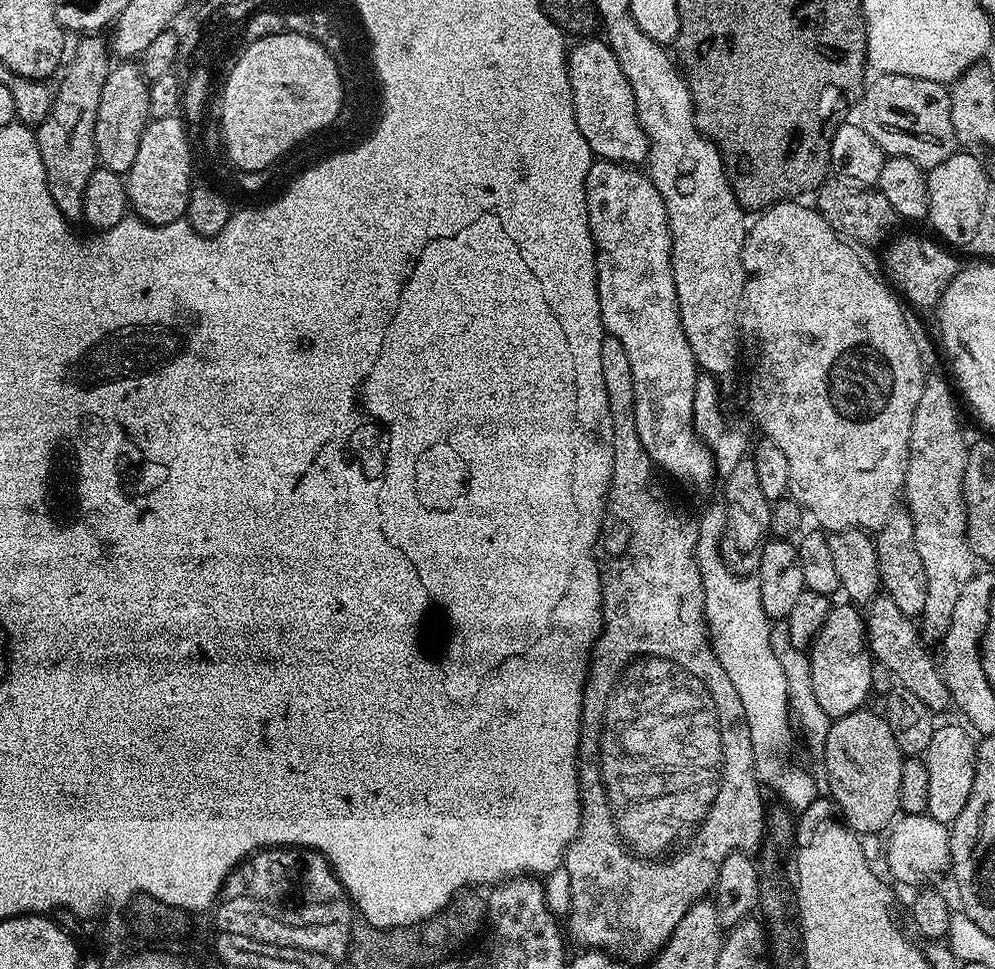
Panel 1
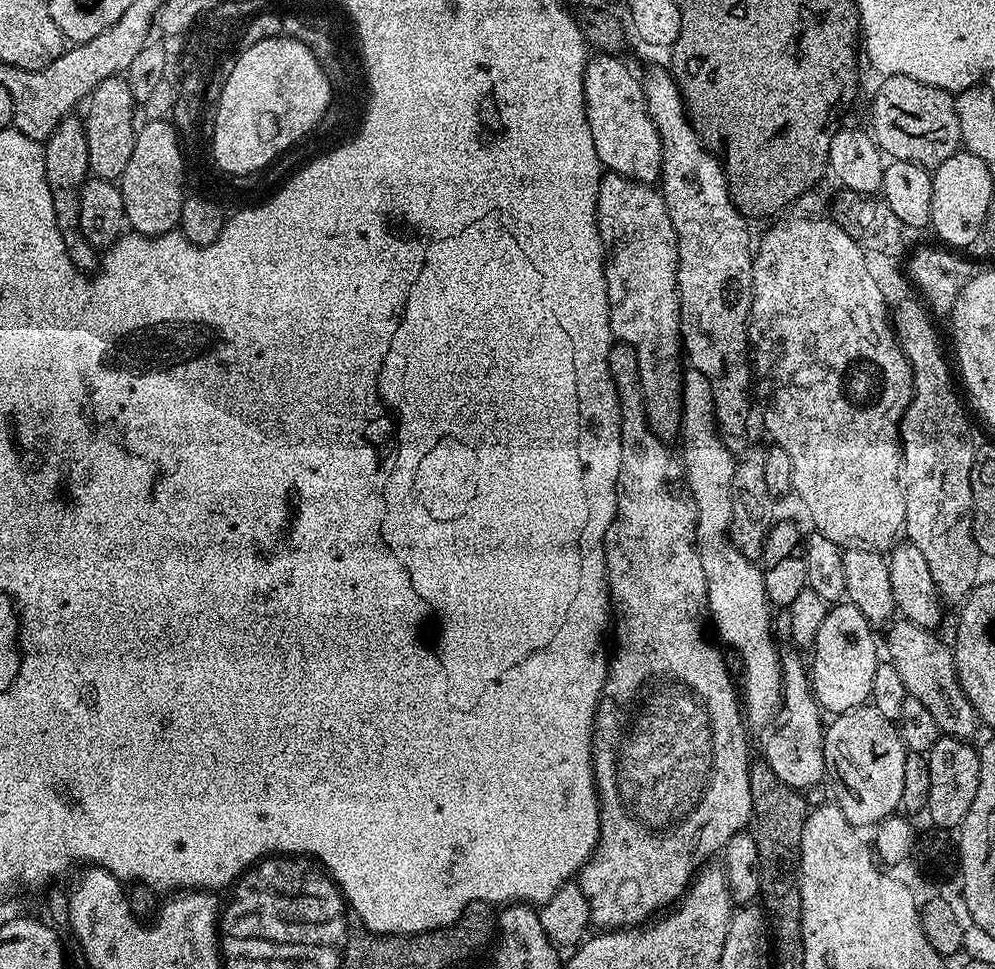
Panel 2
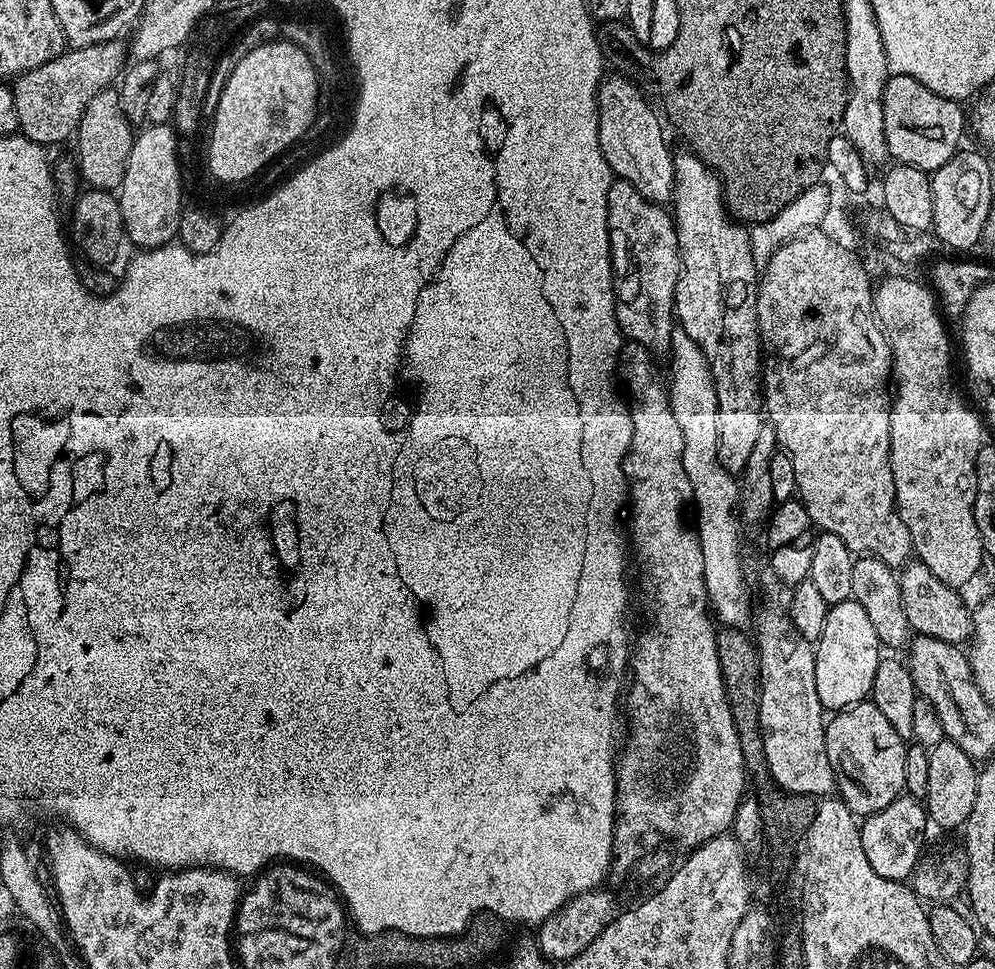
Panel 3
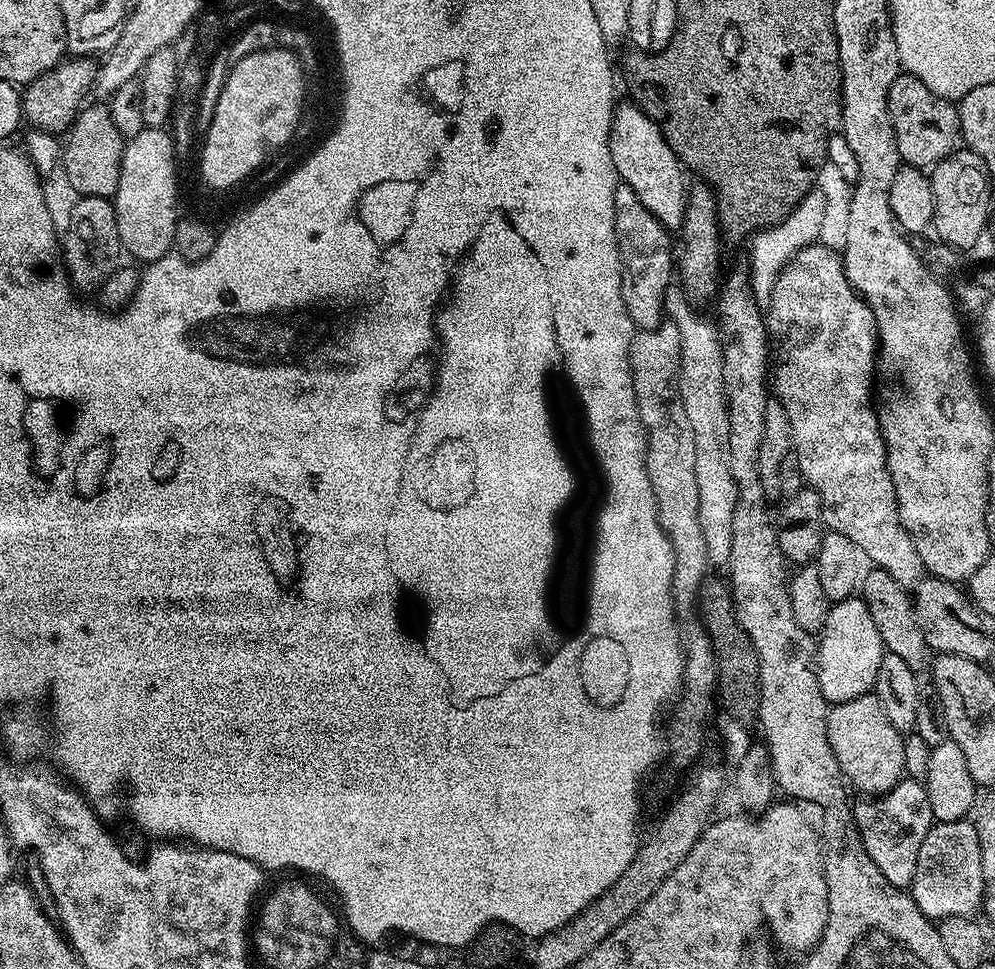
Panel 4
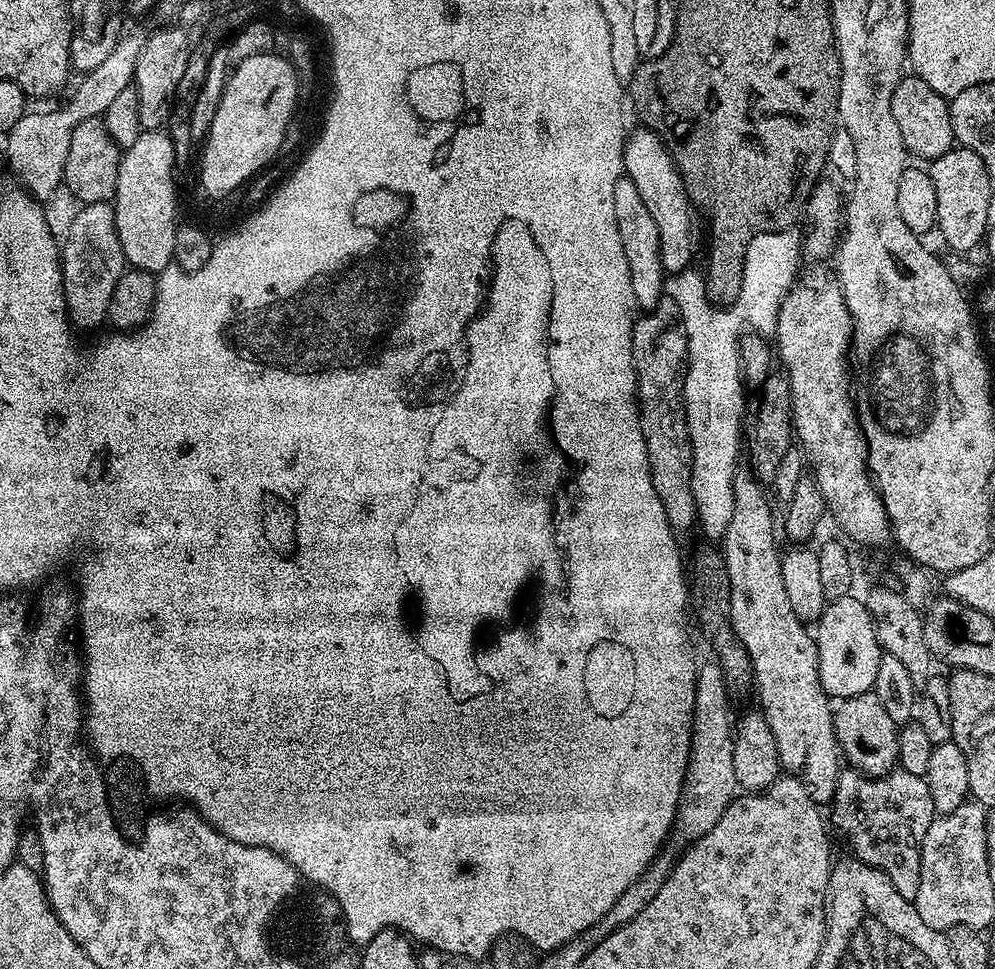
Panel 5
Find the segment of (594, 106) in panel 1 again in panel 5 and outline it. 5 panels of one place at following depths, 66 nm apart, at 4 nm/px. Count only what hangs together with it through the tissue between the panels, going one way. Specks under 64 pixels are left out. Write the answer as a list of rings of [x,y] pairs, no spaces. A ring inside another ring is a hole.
[[[637,127],[637,132],[629,131],[624,142],[623,175],[638,186],[638,194],[646,205],[646,210],[654,217],[654,226],[658,226],[658,242],[662,254],[662,266],[665,273],[684,271],[692,261],[692,216],[688,192],[672,155],[668,152],[660,137],[649,128]]]

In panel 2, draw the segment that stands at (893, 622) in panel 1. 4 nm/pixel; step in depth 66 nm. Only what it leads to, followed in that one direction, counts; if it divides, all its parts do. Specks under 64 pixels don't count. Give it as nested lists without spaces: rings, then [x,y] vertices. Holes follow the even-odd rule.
[[[903,618],[897,619],[887,632],[887,659],[901,675],[902,686],[906,686],[908,695],[918,698],[918,702],[922,702],[922,706],[930,710],[930,715],[934,718],[934,722],[938,722],[943,735],[971,741],[972,735],[976,732],[978,717],[975,706],[965,692],[965,685],[961,683],[960,676],[956,672],[953,649],[948,644],[944,645],[936,637],[935,631]]]

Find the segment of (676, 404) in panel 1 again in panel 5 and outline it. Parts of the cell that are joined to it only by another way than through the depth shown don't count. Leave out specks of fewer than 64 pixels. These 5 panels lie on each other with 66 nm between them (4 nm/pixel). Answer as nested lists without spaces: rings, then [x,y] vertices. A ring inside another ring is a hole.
[[[627,178],[614,182],[614,218],[618,222],[618,234],[622,238],[622,250],[626,250],[626,262],[630,266],[630,286],[634,290],[636,303],[641,309],[651,310],[660,303],[664,296],[664,277],[666,275],[658,242],[658,226],[654,226],[654,217],[650,214],[650,210],[646,210],[646,205],[638,194],[638,186],[634,186],[634,182]]]

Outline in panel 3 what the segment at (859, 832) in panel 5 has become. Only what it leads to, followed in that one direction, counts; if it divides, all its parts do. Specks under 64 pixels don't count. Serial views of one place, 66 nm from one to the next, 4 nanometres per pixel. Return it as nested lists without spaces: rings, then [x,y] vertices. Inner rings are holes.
[[[901,794],[894,802],[890,802],[886,810],[878,810],[873,816],[863,817],[860,824],[862,850],[866,850],[870,866],[874,866],[875,872],[882,874],[882,878],[907,881],[920,863],[925,847],[924,827],[929,827],[929,824],[925,805],[917,797],[907,794]]]

